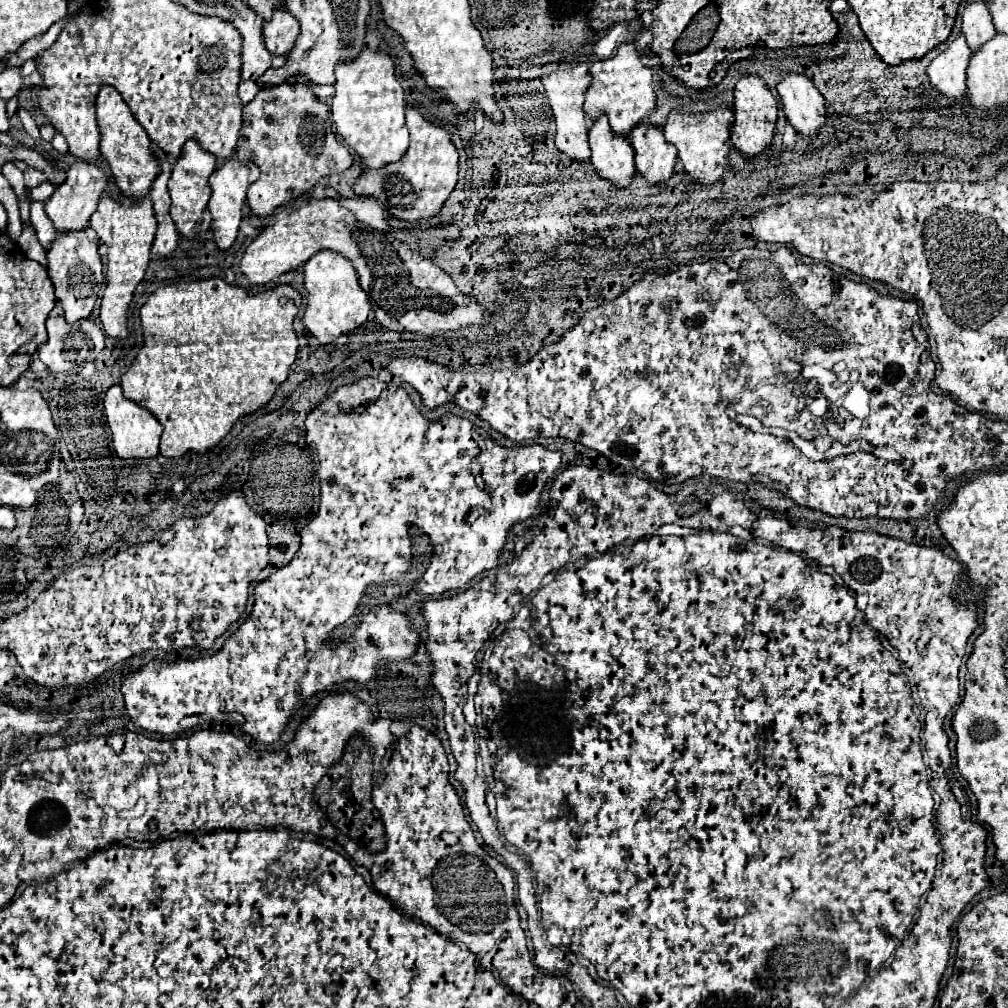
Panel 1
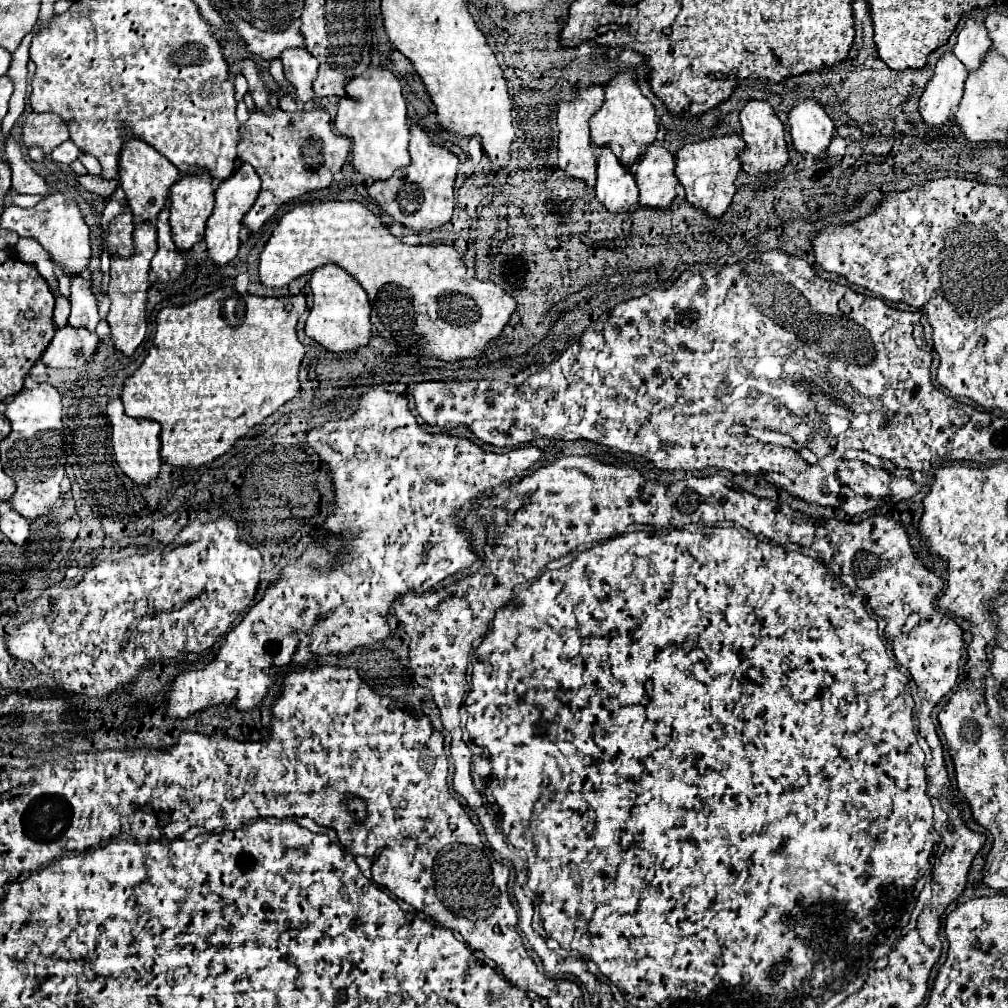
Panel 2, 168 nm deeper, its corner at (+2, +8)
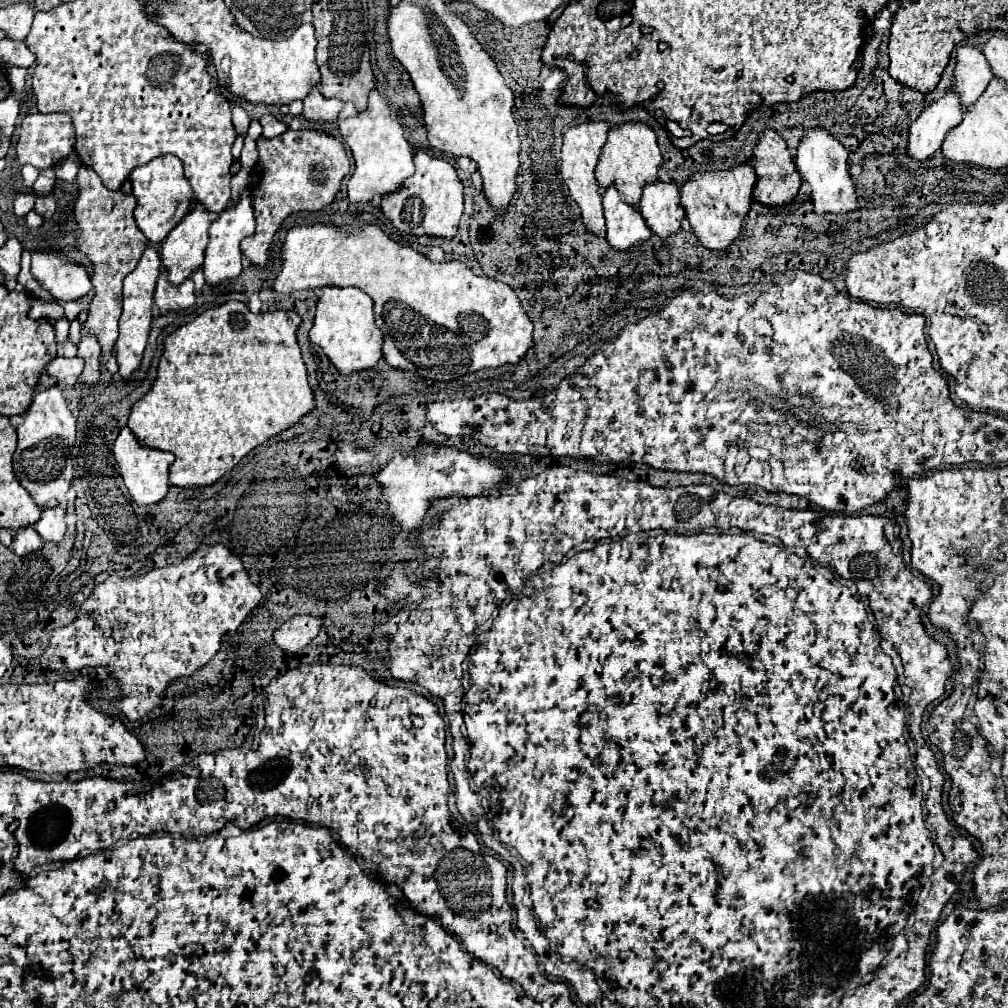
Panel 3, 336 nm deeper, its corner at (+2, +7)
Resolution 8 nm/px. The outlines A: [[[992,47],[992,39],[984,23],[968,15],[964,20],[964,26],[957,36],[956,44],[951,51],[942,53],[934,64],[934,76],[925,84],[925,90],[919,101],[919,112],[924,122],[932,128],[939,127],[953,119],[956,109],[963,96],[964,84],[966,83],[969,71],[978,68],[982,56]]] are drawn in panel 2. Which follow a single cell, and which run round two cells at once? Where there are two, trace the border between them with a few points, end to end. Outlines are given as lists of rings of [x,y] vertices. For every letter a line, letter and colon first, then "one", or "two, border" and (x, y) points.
A: two, border (950, 51), (959, 61), (968, 71)

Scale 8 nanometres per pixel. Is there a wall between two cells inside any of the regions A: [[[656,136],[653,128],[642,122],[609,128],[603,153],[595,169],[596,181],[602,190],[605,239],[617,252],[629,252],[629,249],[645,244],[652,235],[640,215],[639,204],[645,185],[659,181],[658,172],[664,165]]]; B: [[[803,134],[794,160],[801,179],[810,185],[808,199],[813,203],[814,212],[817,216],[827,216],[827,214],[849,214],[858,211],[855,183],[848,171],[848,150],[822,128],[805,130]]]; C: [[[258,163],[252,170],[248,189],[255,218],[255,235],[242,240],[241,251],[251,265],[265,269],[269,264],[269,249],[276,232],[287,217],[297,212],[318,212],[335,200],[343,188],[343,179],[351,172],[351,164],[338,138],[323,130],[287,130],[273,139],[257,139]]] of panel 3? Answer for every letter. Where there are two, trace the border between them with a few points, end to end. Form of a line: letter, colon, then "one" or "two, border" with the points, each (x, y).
A: two, border (602, 191), (612, 185), (627, 203), (638, 208)
B: one
C: one

